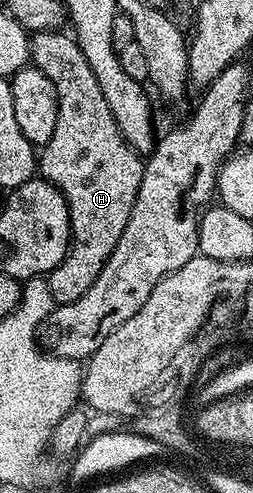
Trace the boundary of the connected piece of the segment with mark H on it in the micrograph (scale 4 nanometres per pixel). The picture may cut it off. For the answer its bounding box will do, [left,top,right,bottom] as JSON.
[30,29,144,305]

